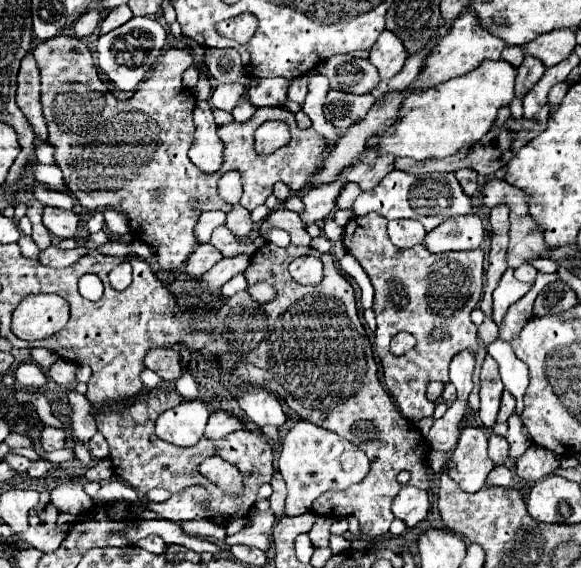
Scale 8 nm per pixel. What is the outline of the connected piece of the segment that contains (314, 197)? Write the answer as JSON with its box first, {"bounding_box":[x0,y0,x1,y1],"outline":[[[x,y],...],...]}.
{"bounding_box":[300,170,348,224],"outline":[[[348,170],[338,176],[338,180],[334,180],[332,184],[324,184],[320,188],[312,188],[308,190],[308,194],[302,198],[304,202],[304,210],[300,214],[304,224],[314,224],[318,220],[324,220],[336,206],[336,196],[342,190],[342,184],[346,182],[346,174]]]}

